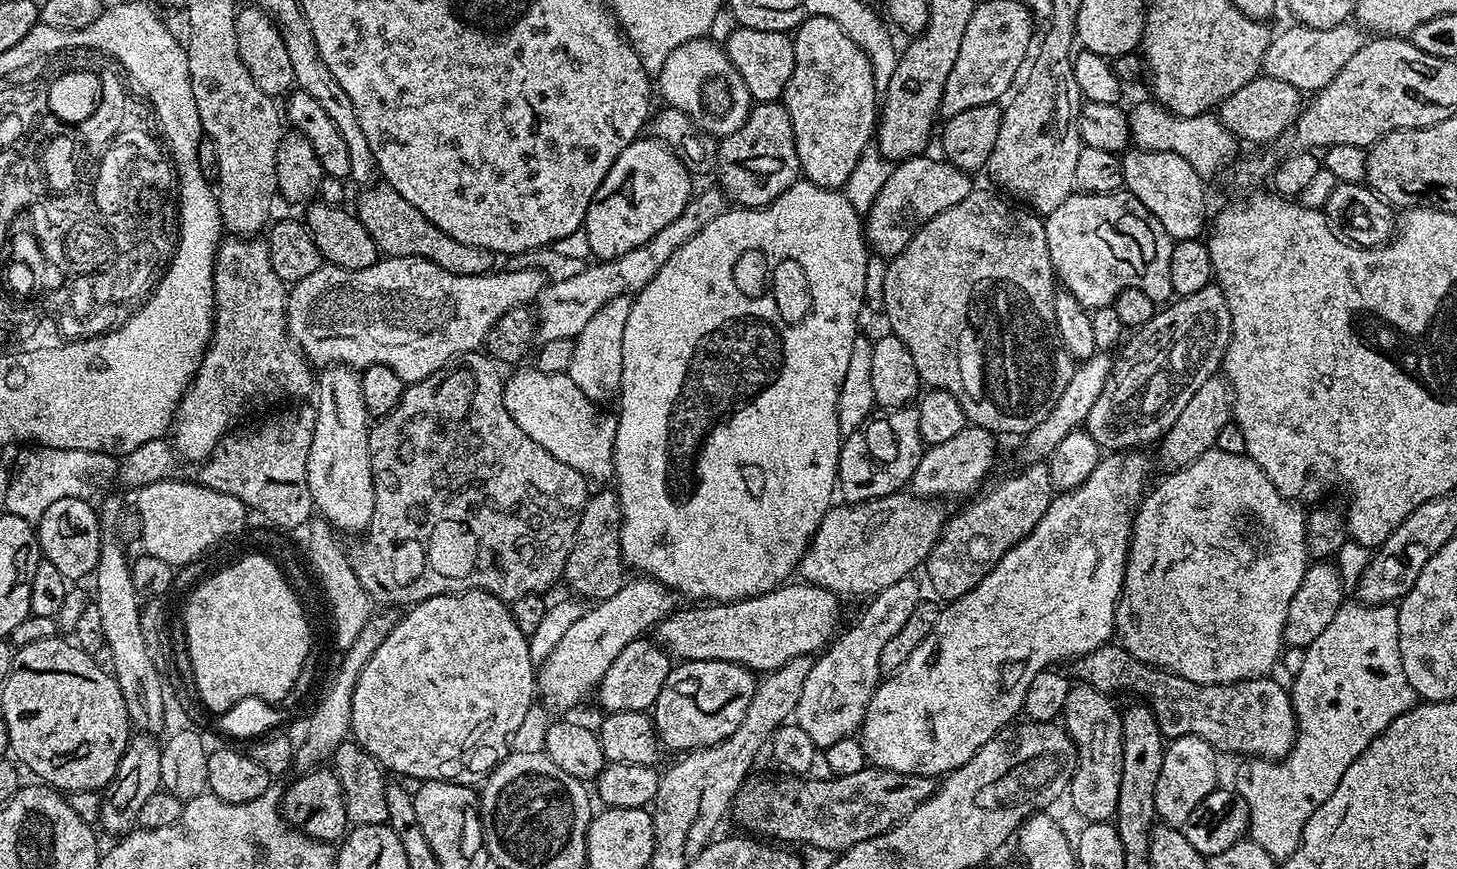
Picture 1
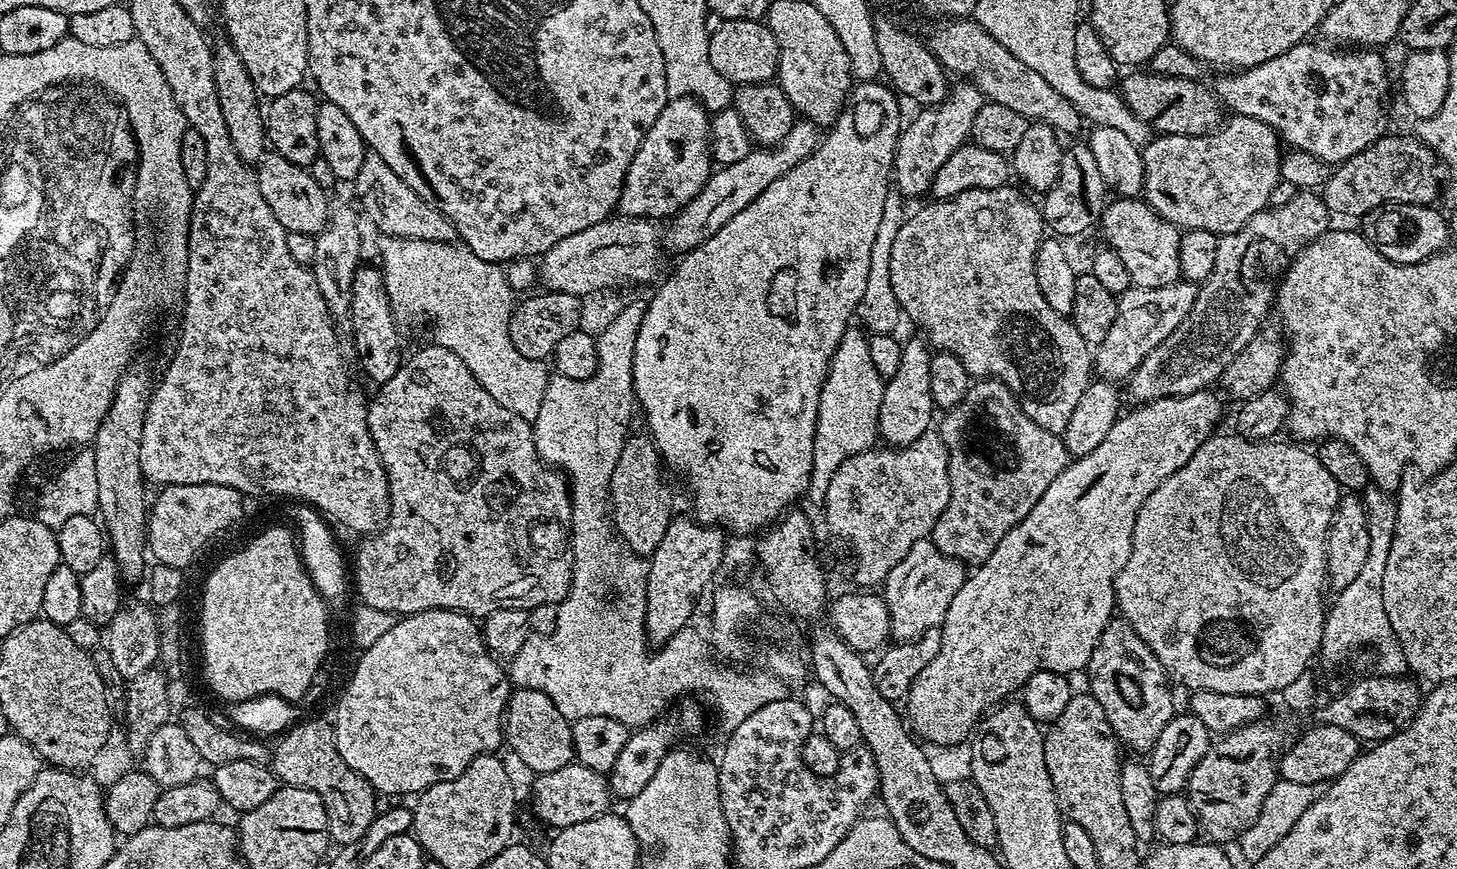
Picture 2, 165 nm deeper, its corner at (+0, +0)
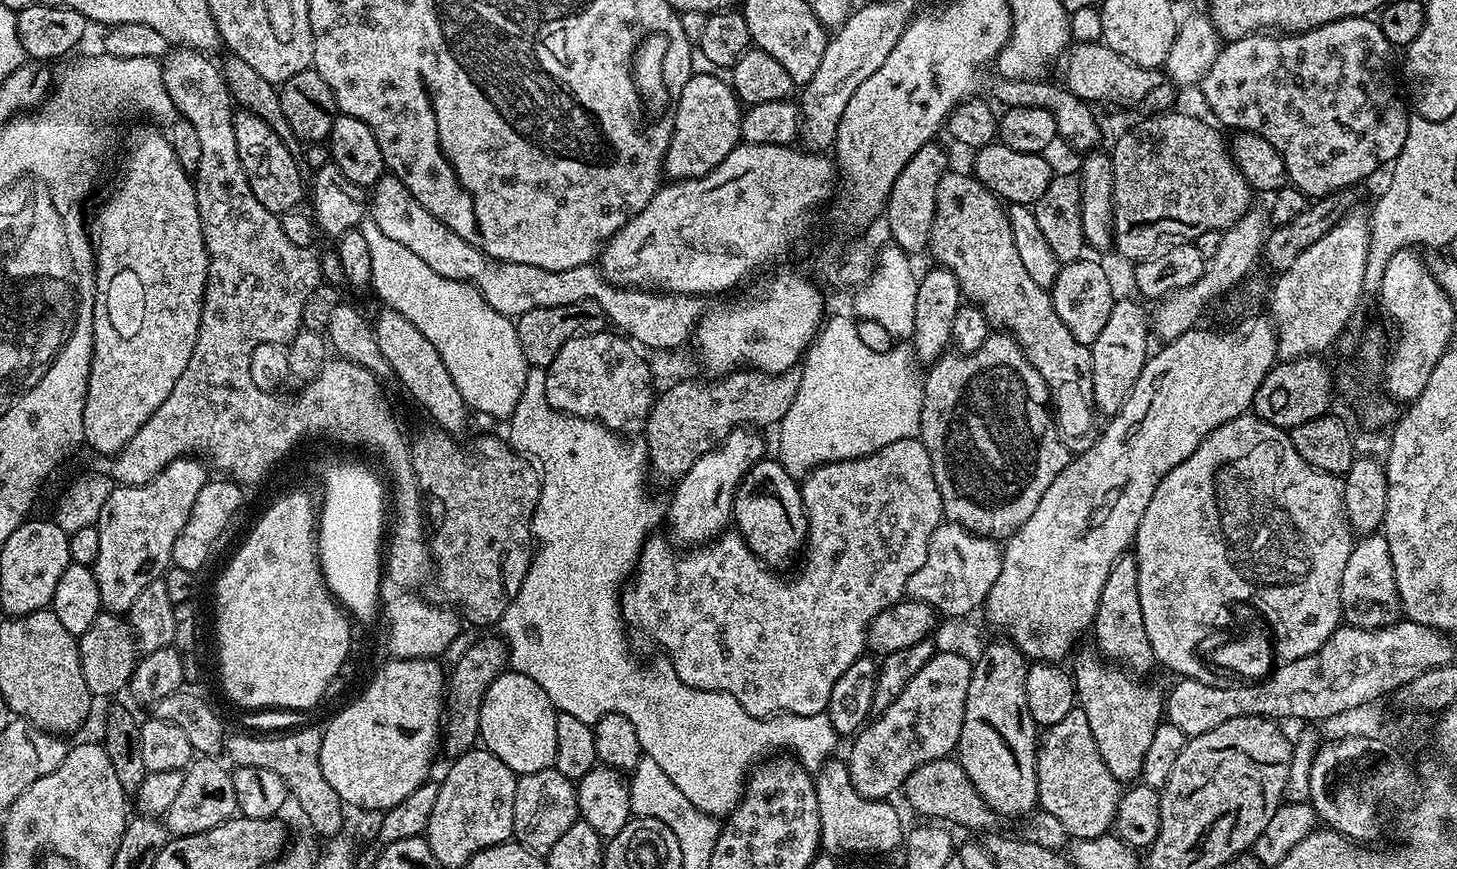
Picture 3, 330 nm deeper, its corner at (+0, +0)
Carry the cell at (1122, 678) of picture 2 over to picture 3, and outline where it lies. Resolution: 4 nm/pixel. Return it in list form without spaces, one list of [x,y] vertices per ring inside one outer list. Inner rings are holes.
[[[1135,555],[1120,556],[1118,562],[1110,566],[1110,574],[1102,585],[1102,598],[1098,602],[1095,632],[1095,647],[1103,659],[1133,673],[1148,672],[1154,668],[1150,638],[1146,638],[1146,621],[1142,618],[1142,602],[1138,602],[1138,566]]]

